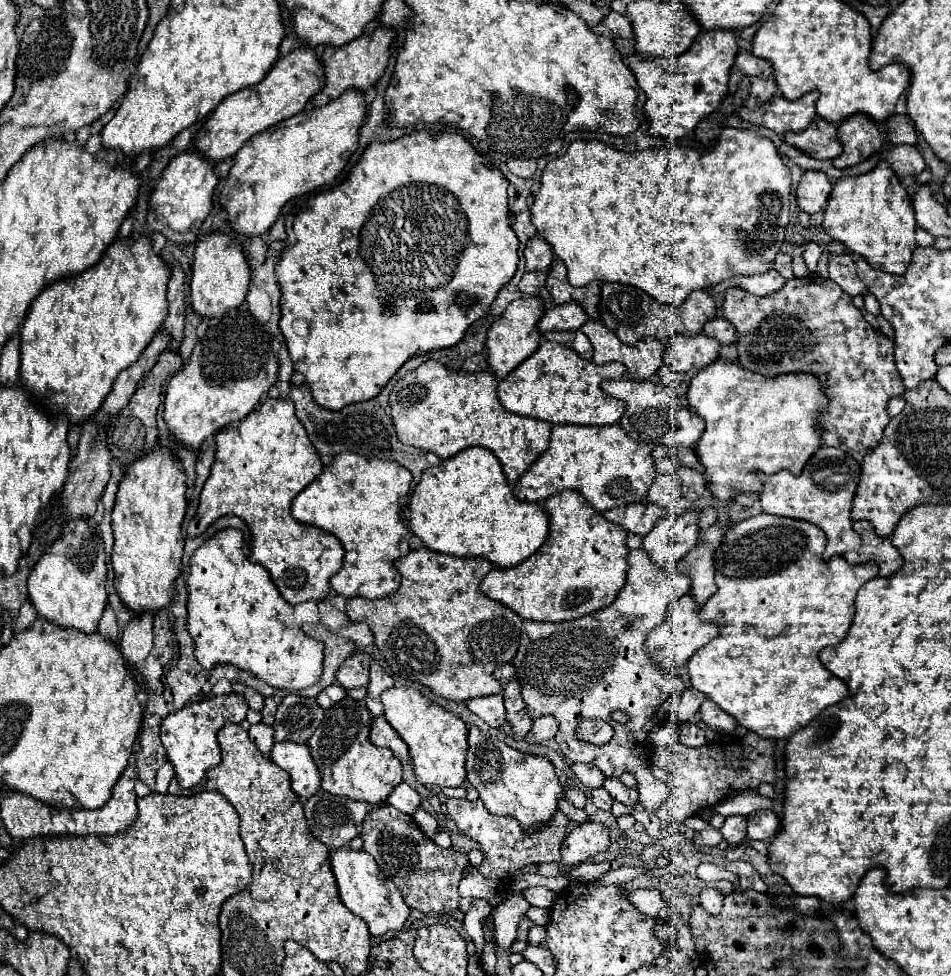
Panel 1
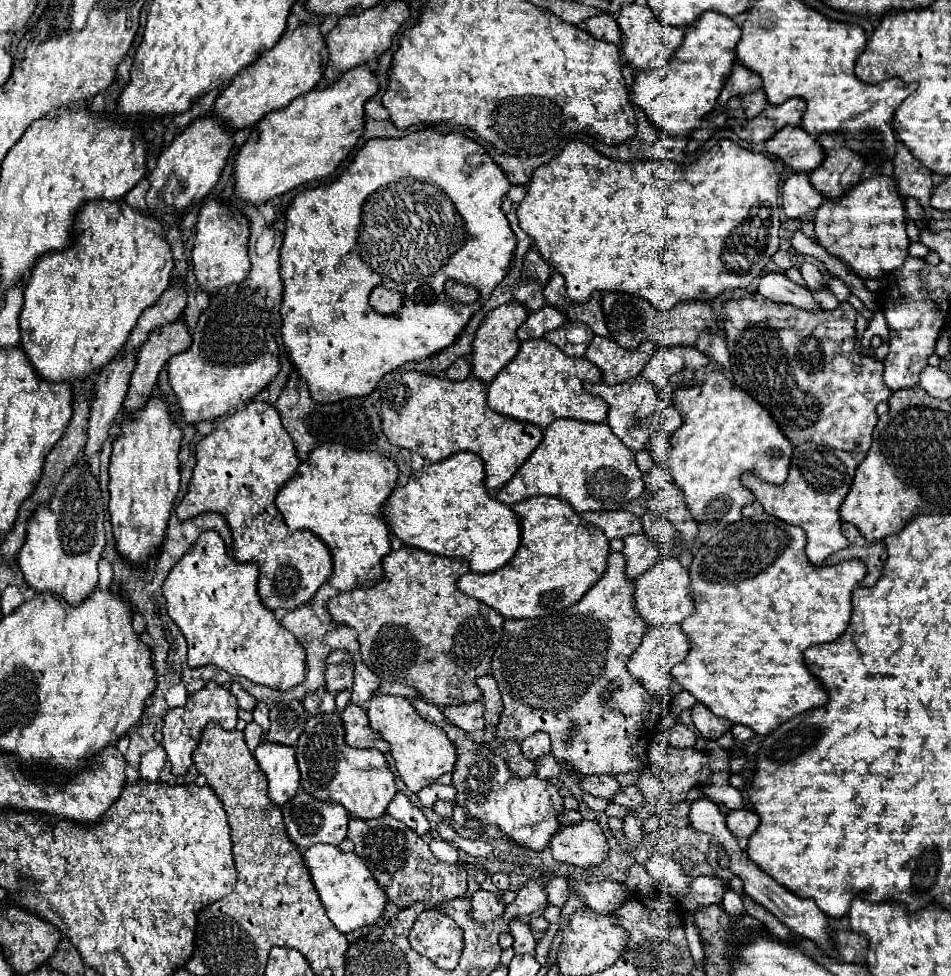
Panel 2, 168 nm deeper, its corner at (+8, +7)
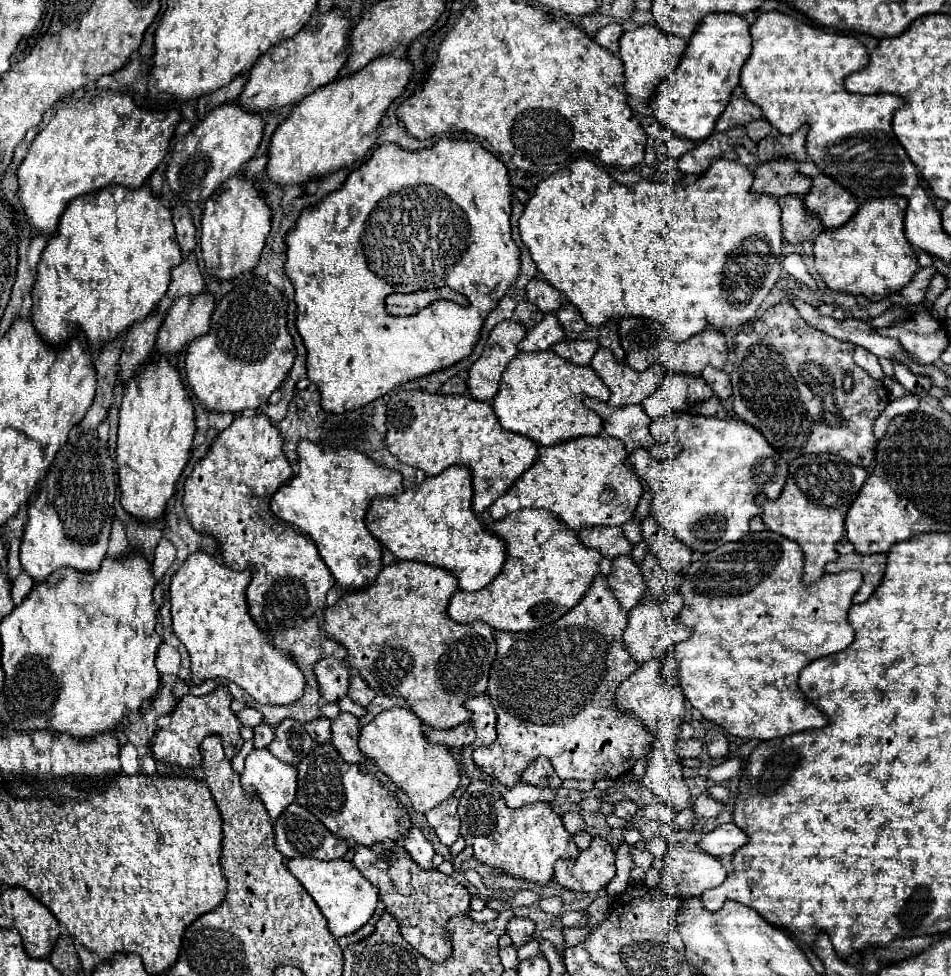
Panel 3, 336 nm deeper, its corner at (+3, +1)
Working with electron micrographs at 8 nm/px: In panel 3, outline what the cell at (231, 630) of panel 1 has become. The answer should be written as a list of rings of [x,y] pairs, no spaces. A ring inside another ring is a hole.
[[[193,552],[189,560],[173,574],[171,580],[171,616],[173,616],[173,632],[175,636],[185,644],[189,656],[191,656],[191,682],[201,684],[209,678],[227,678],[235,682],[239,688],[243,688],[255,702],[259,704],[293,704],[301,698],[301,692],[305,688],[305,678],[301,676],[301,670],[285,652],[273,648],[267,640],[267,636],[253,624],[245,600],[245,590],[249,586],[251,572],[235,572],[225,564],[219,564],[213,556],[205,552]]]

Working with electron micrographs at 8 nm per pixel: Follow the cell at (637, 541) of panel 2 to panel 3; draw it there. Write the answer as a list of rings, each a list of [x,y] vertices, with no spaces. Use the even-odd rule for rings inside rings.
[[[617,556],[617,560],[613,560],[607,582],[623,612],[629,612],[633,606],[637,606],[641,594],[645,592],[641,568],[631,560],[631,556]]]

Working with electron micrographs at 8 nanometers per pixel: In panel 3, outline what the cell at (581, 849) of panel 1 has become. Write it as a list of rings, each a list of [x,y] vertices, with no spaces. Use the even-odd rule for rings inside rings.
[[[593,838],[591,846],[583,850],[577,858],[577,864],[557,862],[555,882],[561,888],[575,892],[599,892],[615,876],[615,852],[609,842],[603,838]]]

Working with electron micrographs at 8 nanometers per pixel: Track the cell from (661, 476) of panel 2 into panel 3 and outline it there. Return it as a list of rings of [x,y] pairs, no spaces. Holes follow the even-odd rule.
[[[629,520],[627,524],[623,524],[621,526],[623,528],[623,534],[625,534],[625,538],[629,538],[629,542],[635,546],[635,544],[639,544],[643,538],[641,538],[641,524],[639,522],[635,522],[635,520]]]

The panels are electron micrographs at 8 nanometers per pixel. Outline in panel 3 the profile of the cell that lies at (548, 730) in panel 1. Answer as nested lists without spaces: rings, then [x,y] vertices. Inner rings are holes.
[[[537,758],[521,776],[523,784],[539,786],[539,788],[561,788],[561,778],[553,772],[553,766],[545,758]]]

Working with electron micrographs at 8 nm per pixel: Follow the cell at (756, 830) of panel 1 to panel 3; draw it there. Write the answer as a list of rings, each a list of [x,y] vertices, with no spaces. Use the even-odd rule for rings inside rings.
[[[729,822],[729,824],[719,824],[717,828],[713,828],[711,832],[707,832],[697,846],[705,852],[711,854],[715,858],[723,858],[723,856],[731,856],[737,848],[741,848],[745,844],[745,834],[741,834],[741,830]]]

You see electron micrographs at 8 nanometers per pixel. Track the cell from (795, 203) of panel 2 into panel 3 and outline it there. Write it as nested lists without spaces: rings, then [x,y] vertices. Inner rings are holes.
[[[783,196],[777,200],[781,206],[781,228],[783,228],[783,240],[787,244],[801,244],[805,240],[811,240],[811,236],[819,230],[819,220],[815,216],[809,216],[803,206],[803,198],[797,200]]]

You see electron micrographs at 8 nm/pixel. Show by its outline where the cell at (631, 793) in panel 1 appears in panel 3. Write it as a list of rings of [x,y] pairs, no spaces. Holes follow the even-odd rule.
[[[659,802],[659,804],[649,804],[649,806],[643,808],[643,812],[645,812],[647,818],[657,820],[657,822],[665,822],[665,824],[673,824],[673,822],[677,820],[677,812],[675,812],[671,806],[663,804],[663,802]]]

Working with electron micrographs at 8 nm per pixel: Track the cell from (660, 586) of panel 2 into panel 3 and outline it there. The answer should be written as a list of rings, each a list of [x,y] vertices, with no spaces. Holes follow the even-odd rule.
[[[645,602],[645,604],[637,604],[631,612],[629,612],[629,624],[623,630],[623,642],[625,642],[625,650],[631,654],[631,658],[639,664],[651,660],[651,658],[663,658],[667,656],[665,652],[669,652],[673,646],[677,646],[683,640],[689,640],[691,636],[691,628],[679,626],[675,620],[671,618],[663,618],[661,614],[661,604],[659,602]]]

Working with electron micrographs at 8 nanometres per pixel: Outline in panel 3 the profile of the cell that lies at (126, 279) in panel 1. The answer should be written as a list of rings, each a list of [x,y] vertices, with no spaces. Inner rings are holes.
[[[113,184],[111,188],[79,196],[67,204],[59,218],[57,232],[49,238],[37,264],[31,322],[41,338],[53,346],[67,342],[77,328],[85,332],[89,344],[103,346],[105,342],[115,340],[115,336],[127,332],[129,324],[155,310],[161,296],[167,292],[171,268],[181,264],[181,260],[183,256],[175,240],[171,210],[163,206],[149,186],[125,188]]]

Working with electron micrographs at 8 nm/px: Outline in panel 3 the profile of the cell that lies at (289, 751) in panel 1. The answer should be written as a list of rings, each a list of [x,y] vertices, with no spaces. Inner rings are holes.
[[[267,748],[253,750],[245,758],[241,788],[249,798],[259,796],[269,818],[275,820],[289,804],[295,802],[297,770],[277,760],[267,752]]]

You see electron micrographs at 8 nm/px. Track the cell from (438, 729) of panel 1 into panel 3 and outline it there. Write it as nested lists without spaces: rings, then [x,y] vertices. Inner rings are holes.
[[[395,706],[381,712],[359,732],[359,750],[365,758],[373,760],[375,766],[389,776],[389,780],[401,788],[411,800],[411,808],[417,814],[427,814],[431,808],[453,796],[459,788],[461,766],[453,758],[453,752],[445,752],[435,744],[429,744],[421,732],[421,720],[407,708]]]

